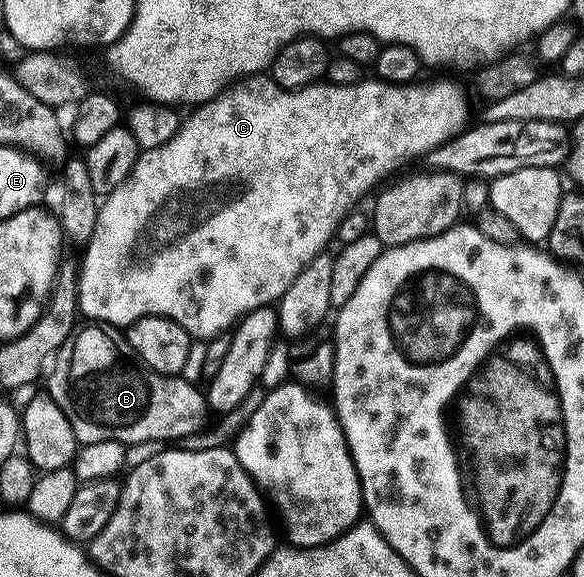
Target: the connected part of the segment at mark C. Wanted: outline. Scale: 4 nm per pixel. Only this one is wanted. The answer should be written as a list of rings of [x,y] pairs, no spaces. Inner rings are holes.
[[[256,75],[236,81],[192,113],[195,114],[188,121],[186,118],[182,122],[177,135],[169,143],[156,149],[142,150],[131,174],[112,193],[106,194],[105,200],[99,205],[96,229],[83,249],[83,265],[81,261],[81,268],[77,273],[78,312],[82,316],[84,313],[91,317],[87,319],[92,322],[102,323],[107,327],[126,327],[142,317],[157,315],[173,319],[196,338],[210,339],[230,330],[244,315],[279,301],[290,284],[297,279],[298,273],[328,248],[327,244],[335,237],[339,218],[344,217],[358,202],[355,201],[358,197],[363,196],[389,173],[397,172],[406,161],[419,156],[422,158],[433,152],[438,145],[443,145],[456,136],[464,128],[467,105],[463,102],[462,93],[451,81],[419,86],[419,83],[391,85],[387,81],[364,79],[349,87],[316,83],[306,85],[303,89],[282,89],[270,76]]]

